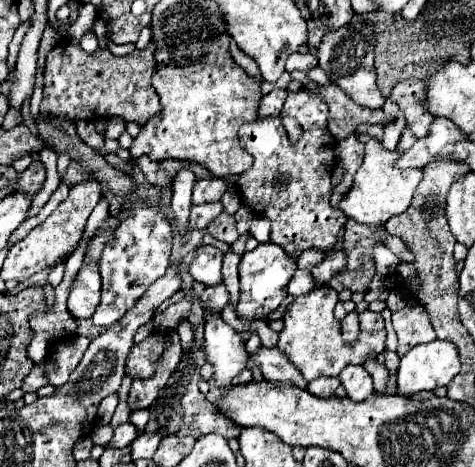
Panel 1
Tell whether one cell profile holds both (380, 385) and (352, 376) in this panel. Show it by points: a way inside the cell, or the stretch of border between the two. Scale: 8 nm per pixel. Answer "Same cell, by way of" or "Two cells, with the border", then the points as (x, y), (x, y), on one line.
Two cells, with the border (363, 365), (363, 367), (370, 373), (370, 376), (372, 377), (375, 393)

